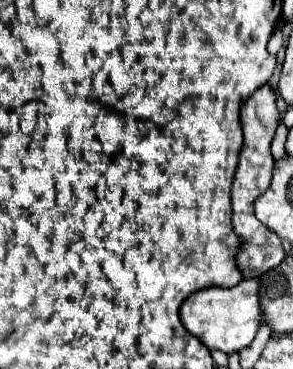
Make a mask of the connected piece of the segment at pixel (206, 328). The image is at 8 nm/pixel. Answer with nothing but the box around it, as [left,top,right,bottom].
[180,279,262,353]

